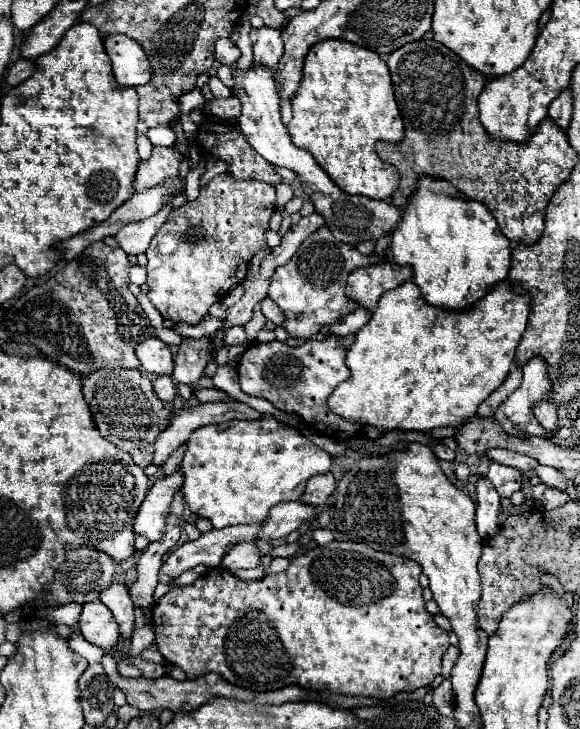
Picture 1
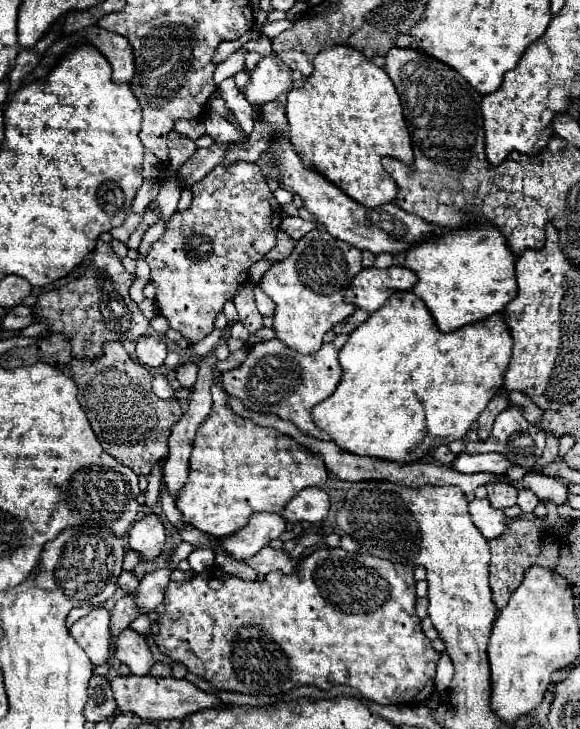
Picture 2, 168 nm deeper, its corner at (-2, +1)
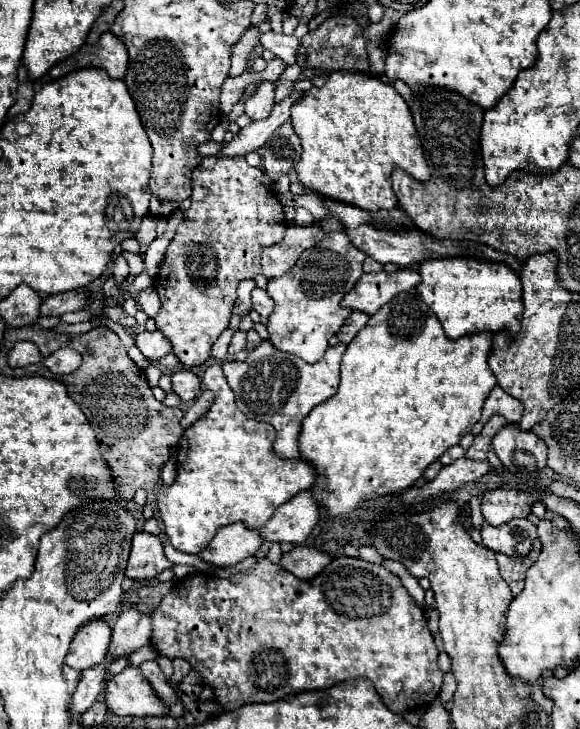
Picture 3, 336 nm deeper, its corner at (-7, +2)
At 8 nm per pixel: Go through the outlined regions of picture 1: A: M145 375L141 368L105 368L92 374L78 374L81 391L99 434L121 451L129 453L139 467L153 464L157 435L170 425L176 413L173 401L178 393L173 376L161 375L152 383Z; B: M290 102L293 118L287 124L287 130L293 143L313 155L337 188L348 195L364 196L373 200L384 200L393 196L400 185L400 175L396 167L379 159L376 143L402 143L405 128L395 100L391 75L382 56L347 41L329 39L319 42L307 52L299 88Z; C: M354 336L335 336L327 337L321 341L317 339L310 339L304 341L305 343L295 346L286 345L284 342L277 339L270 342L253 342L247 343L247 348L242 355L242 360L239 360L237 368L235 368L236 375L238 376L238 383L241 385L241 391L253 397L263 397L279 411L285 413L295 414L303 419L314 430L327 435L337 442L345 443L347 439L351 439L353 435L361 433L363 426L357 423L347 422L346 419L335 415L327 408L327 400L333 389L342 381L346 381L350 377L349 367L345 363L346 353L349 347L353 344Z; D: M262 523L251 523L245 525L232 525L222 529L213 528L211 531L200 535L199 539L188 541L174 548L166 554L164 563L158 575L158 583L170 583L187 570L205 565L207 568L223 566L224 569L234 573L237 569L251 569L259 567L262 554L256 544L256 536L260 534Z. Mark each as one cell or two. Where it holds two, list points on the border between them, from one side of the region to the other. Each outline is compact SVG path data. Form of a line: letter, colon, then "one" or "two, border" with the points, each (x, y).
A: two, border (153, 383), (155, 394), (162, 401), (172, 402)
B: one
C: one
D: two, border (254, 541), (237, 542), (222, 557), (220, 565)

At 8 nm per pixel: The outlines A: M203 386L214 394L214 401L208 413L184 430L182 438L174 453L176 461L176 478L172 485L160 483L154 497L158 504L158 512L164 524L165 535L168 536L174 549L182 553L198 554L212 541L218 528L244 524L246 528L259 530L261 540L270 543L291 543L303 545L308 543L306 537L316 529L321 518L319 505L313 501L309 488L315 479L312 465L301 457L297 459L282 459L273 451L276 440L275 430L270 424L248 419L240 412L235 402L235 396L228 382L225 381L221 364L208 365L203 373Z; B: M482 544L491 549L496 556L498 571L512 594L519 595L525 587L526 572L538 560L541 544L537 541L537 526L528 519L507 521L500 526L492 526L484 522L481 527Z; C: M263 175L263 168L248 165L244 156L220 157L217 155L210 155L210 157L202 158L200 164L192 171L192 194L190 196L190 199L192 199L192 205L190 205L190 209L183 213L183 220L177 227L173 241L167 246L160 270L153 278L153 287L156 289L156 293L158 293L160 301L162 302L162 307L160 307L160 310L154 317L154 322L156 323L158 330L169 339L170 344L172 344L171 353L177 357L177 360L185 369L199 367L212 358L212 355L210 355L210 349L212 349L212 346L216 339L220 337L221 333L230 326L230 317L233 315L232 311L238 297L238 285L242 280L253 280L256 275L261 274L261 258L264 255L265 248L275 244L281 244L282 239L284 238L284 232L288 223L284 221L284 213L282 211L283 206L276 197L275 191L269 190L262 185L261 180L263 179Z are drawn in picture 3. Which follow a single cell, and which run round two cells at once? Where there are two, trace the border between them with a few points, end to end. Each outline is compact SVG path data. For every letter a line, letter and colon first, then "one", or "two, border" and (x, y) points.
A: two, border (308, 490), (302, 490), (286, 500), (259, 529)
B: two, border (536, 539), (529, 553), (524, 557), (508, 556), (501, 552), (495, 554)
C: one

